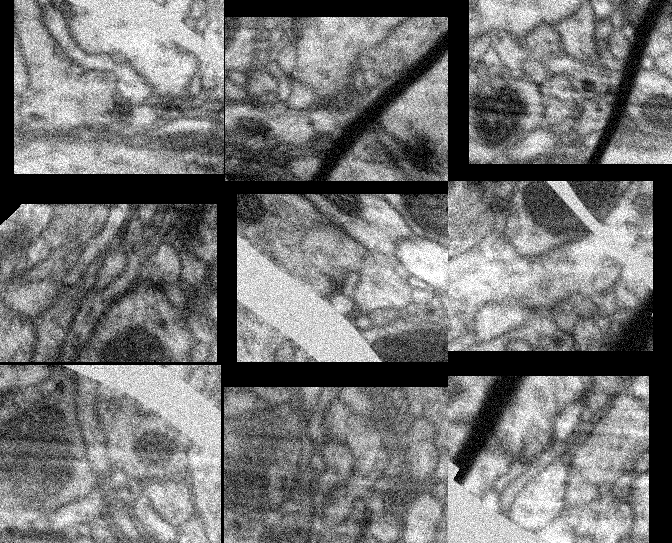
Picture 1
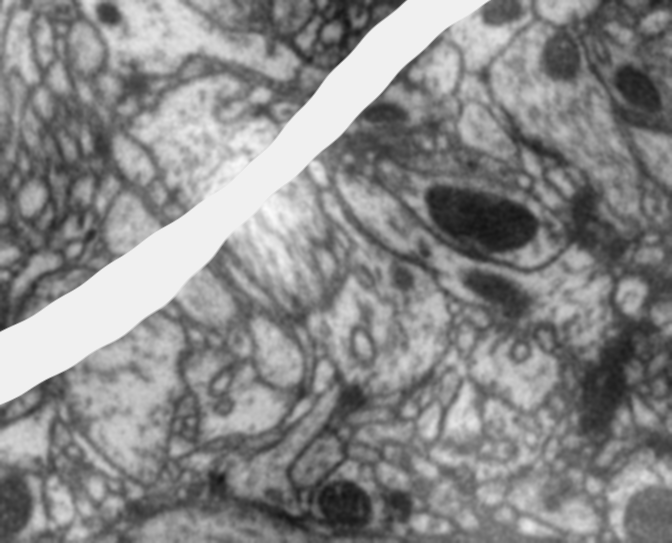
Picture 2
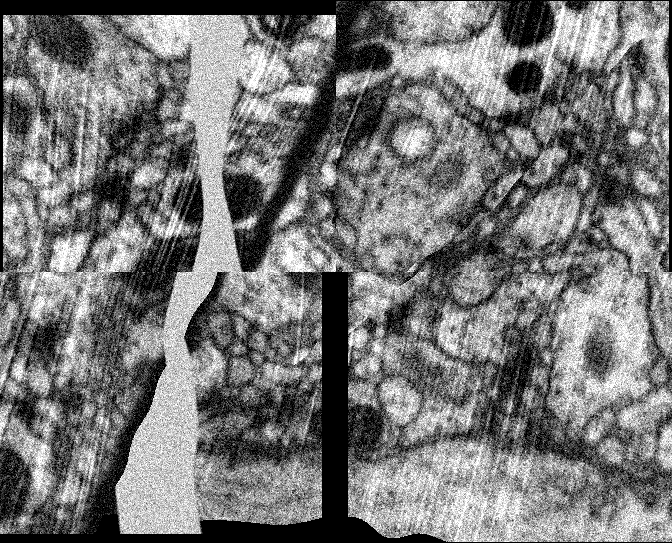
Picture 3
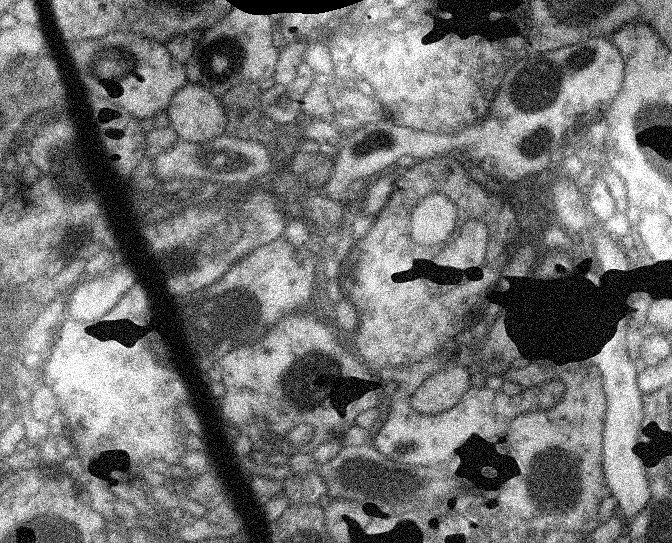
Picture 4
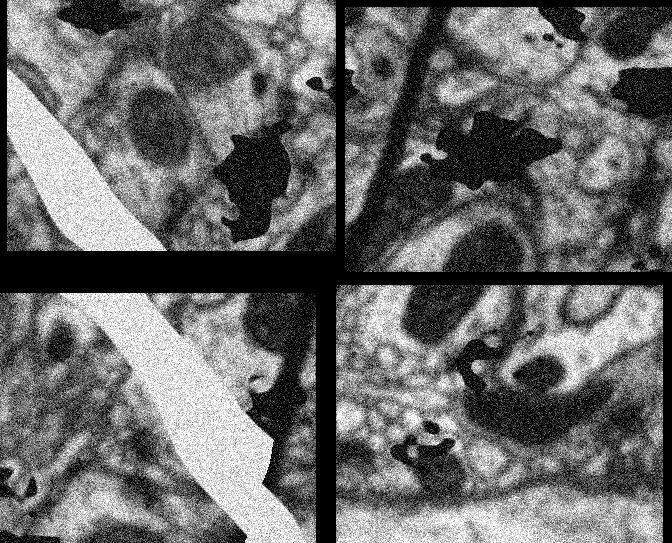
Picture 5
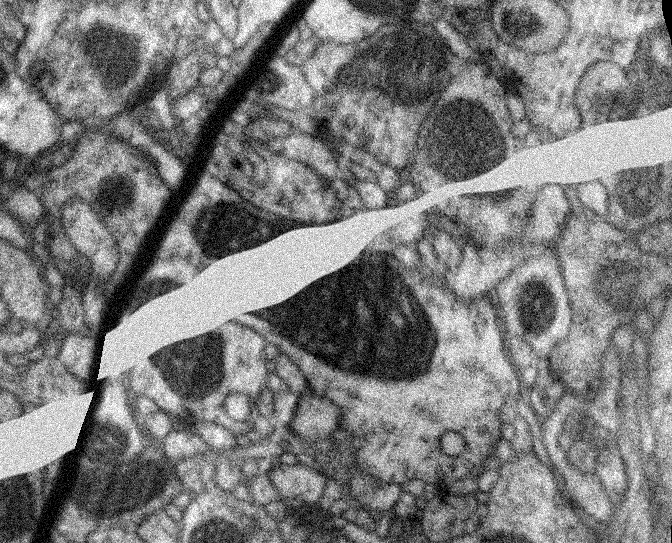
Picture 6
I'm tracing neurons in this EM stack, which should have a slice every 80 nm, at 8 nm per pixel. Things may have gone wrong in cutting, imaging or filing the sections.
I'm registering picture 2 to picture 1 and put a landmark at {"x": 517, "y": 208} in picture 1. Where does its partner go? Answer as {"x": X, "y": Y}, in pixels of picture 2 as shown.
{"x": 546, "y": 232}

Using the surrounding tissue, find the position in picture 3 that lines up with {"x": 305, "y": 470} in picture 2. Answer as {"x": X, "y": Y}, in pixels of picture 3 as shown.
{"x": 402, "y": 401}

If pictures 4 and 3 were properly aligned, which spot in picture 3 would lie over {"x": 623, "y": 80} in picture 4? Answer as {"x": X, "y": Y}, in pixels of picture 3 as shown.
{"x": 615, "y": 25}

